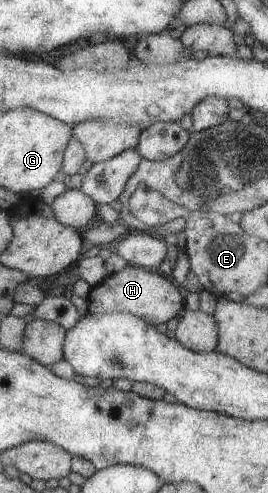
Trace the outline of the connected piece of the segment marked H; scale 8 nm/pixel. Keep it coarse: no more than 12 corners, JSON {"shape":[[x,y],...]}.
{"shape":[[128,265],[91,287],[87,312],[157,325],[178,317],[170,276]]}

